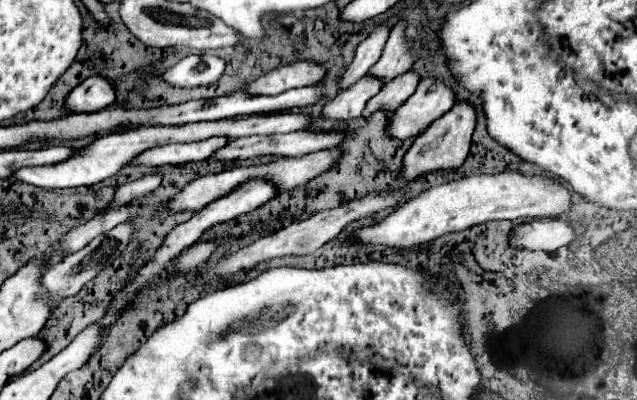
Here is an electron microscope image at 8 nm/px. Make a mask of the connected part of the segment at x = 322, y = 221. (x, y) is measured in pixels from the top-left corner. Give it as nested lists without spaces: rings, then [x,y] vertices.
[[[393,188],[393,190],[375,190],[375,192],[369,192],[367,196],[363,198],[355,198],[347,204],[341,204],[337,208],[331,208],[331,210],[323,210],[323,212],[317,212],[313,214],[311,218],[307,220],[297,220],[297,222],[291,222],[291,224],[285,224],[283,228],[279,228],[277,232],[273,234],[267,234],[259,240],[255,240],[253,244],[241,248],[239,252],[235,252],[233,256],[229,258],[223,258],[215,268],[209,268],[205,272],[201,272],[201,276],[205,280],[213,278],[213,276],[227,276],[227,274],[235,274],[239,270],[251,270],[255,268],[259,262],[263,260],[269,260],[269,258],[275,258],[275,256],[305,256],[305,254],[313,254],[315,250],[319,250],[325,242],[333,240],[347,224],[355,222],[355,220],[361,220],[365,216],[373,216],[385,208],[397,208],[399,204],[405,202],[405,190],[401,188]]]

